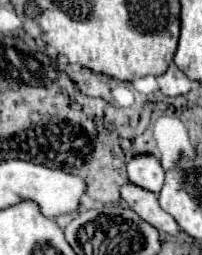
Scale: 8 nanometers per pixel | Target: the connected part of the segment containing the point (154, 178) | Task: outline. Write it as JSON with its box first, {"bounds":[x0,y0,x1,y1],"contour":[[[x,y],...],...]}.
{"bounds":[128,156,164,194],"contour":[[[134,156],[128,162],[128,180],[144,190],[158,194],[164,184],[164,170],[154,156]]]}

